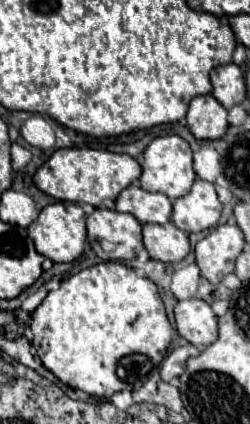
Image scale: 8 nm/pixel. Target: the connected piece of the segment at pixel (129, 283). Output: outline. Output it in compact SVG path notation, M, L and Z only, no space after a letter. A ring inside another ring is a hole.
M99 262L99 264L91 266L91 268L85 268L85 270L77 272L77 274L73 274L73 276L65 278L65 280L61 282L61 286L59 286L57 290L49 292L47 298L35 308L35 312L31 314L31 332L33 332L31 344L35 346L35 350L37 350L37 354L39 354L41 362L43 362L43 366L45 366L51 374L55 374L55 378L59 378L63 384L67 384L67 386L71 386L71 388L83 390L83 392L87 392L87 394L91 394L91 396L97 396L97 398L111 398L115 392L121 392L121 390L125 390L125 388L127 388L127 390L133 390L135 382L139 382L139 380L143 380L145 376L149 376L149 372L155 370L155 368L161 364L161 360L163 360L163 356L165 356L165 352L167 352L167 348L169 348L169 344L171 344L173 328L171 328L171 323L167 317L164 305L166 305L167 301L173 302L173 300L163 300L162 295L163 294L159 292L159 286L155 286L149 278L137 276L133 268L127 268L127 266L121 264L121 262Z

